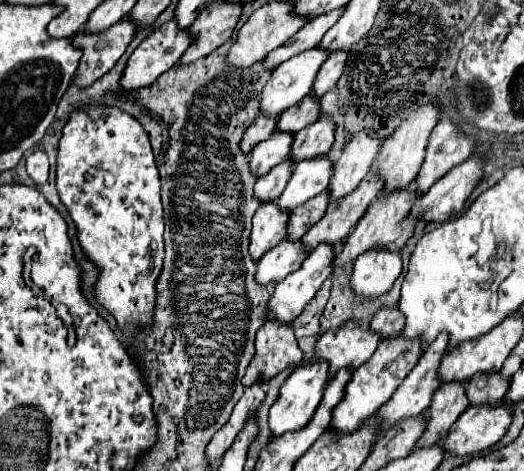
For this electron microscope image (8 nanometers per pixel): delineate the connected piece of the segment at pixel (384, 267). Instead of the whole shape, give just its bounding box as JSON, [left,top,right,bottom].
[352,247,400,297]

